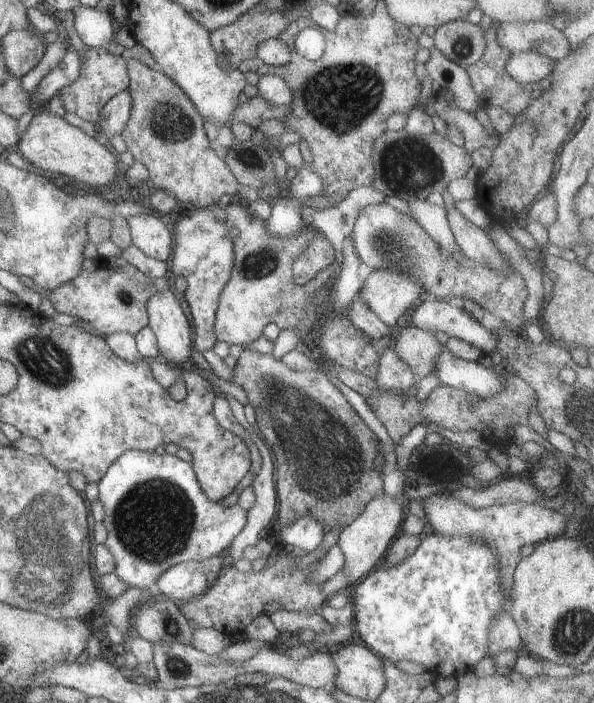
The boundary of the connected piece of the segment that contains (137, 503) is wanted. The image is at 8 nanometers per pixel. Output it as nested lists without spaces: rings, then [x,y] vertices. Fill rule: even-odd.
[[[139,450],[125,452],[108,467],[97,484],[98,498],[105,510],[103,524],[107,528],[107,539],[104,544],[114,556],[113,573],[124,584],[128,584],[128,588],[152,590],[160,575],[176,564],[225,556],[234,538],[244,530],[248,522],[246,510],[240,505],[234,504],[225,508],[221,502],[210,500],[202,492],[193,464],[169,453],[159,455]]]

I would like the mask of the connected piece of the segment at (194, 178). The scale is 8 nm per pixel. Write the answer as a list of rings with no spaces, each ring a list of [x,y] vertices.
[[[127,60],[132,106],[121,137],[134,160],[146,167],[150,185],[169,192],[190,208],[216,205],[222,195],[236,198],[240,182],[210,147],[204,119],[186,93],[168,75]]]

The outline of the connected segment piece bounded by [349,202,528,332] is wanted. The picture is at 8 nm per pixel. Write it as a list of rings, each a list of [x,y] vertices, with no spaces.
[[[385,202],[362,208],[349,237],[360,262],[376,270],[392,269],[392,272],[400,272],[412,278],[424,293],[434,294],[438,300],[457,304],[473,300],[485,312],[500,316],[506,325],[515,330],[522,332],[527,326],[527,321],[524,320],[524,302],[528,296],[526,282],[502,252],[500,256],[510,270],[508,274],[498,274],[465,255],[460,260],[446,258],[440,254],[438,242],[432,240],[412,216],[398,212]]]

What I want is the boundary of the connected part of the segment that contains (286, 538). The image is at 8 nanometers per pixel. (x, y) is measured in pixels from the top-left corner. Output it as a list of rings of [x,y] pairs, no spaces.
[[[302,516],[296,518],[292,526],[282,528],[276,537],[280,538],[286,545],[300,548],[304,552],[312,552],[316,550],[323,539],[324,528],[322,522],[314,520],[312,516]]]

